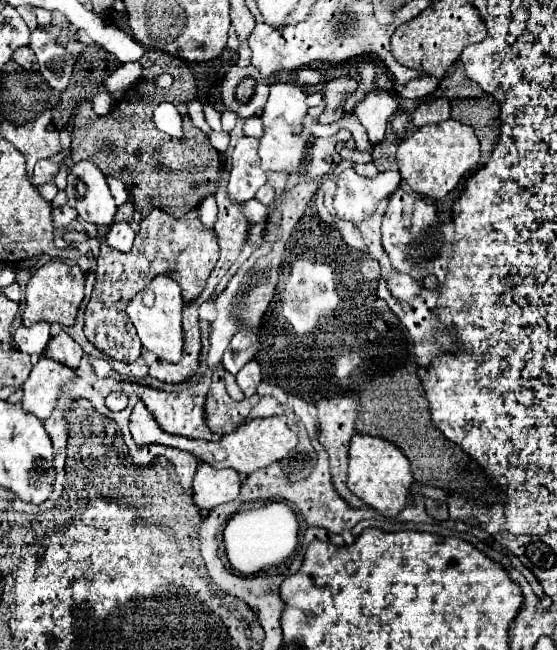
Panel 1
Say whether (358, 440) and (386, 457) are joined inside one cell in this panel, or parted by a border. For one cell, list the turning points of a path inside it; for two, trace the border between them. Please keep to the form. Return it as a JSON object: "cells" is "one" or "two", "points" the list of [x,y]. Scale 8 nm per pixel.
{"cells":"one","points":[[371,452]]}

